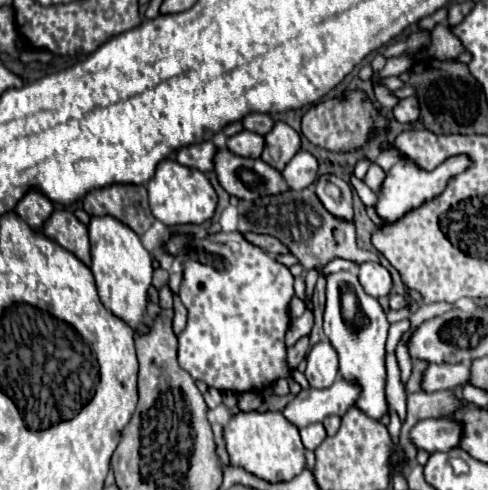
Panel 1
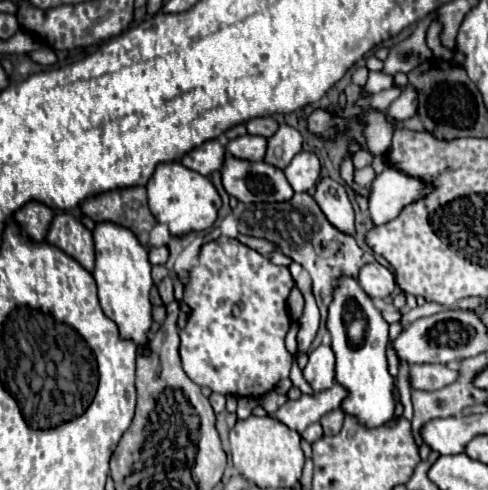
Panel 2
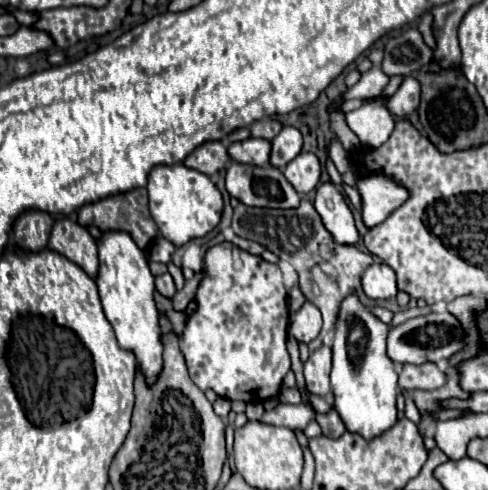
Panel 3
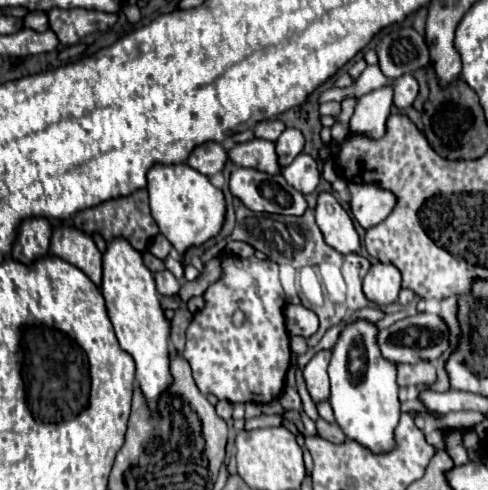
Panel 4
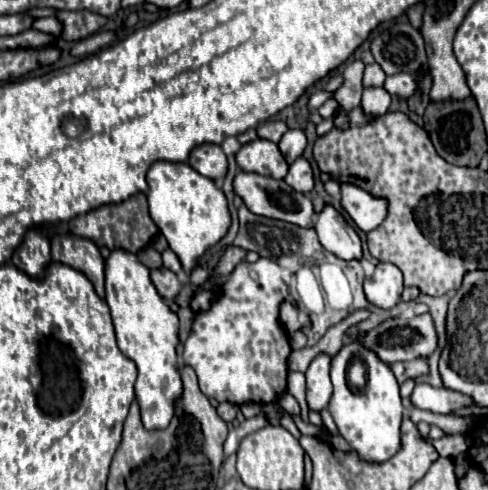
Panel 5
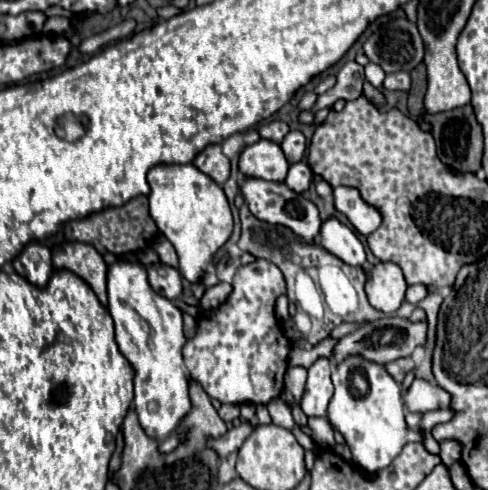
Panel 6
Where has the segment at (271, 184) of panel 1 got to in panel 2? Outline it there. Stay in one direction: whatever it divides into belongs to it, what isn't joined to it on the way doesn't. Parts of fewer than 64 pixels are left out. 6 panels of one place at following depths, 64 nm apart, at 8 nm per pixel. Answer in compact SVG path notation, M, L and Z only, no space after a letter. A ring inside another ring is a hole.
M224 154L224 164L220 168L224 190L238 198L240 202L276 202L290 200L294 190L288 184L282 170L272 168L266 162L248 162Z

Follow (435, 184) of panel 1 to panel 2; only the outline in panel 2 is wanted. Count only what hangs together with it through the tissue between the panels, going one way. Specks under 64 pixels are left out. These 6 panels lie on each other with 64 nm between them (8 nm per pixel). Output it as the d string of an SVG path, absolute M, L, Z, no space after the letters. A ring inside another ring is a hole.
M390 166L376 176L368 198L370 216L374 224L386 224L394 220L408 204L428 196L434 190L432 182L418 176L410 176L396 166Z

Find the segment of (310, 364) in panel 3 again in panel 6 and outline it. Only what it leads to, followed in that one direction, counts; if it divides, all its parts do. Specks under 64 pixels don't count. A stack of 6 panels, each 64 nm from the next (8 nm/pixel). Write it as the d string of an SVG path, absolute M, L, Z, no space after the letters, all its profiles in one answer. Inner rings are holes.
M318 358L308 368L308 382L302 396L302 410L306 416L326 416L326 406L332 398L334 386L330 382L330 360Z

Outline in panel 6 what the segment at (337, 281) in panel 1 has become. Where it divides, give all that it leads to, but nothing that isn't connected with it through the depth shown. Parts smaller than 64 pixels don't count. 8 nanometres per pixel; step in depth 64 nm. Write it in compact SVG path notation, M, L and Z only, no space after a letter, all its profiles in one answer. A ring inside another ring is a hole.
M348 356L332 368L332 384L334 396L328 406L328 420L344 436L346 444L352 450L356 466L362 468L364 472L374 474L376 470L386 468L400 454L406 442L420 440L418 432L406 428L400 386L382 364L370 362L362 356ZM354 370L364 372L364 378L368 380L368 392L364 396L354 396L350 390L350 376Z

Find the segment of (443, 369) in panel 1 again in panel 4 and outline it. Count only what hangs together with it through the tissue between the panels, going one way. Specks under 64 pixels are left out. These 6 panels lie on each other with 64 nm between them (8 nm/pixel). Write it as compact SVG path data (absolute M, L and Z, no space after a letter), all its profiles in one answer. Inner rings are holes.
M430 362L420 364L396 364L398 368L398 386L432 386L436 382L436 370Z

